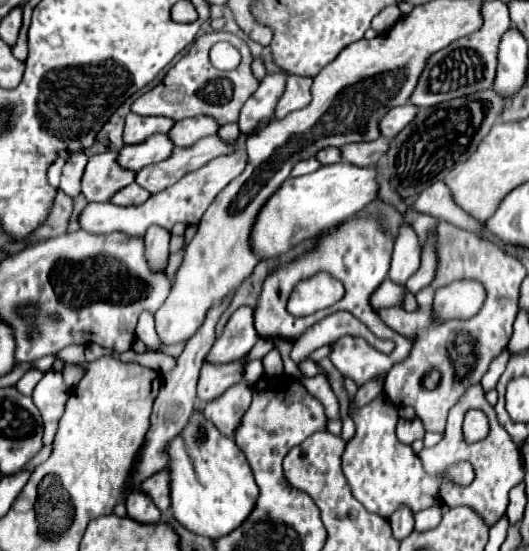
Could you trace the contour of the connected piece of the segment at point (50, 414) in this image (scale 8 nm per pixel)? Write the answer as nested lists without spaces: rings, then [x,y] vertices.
[[[47,370],[33,390],[33,402],[39,408],[43,420],[44,446],[53,442],[67,398],[69,388],[63,382],[63,374],[57,370]]]

